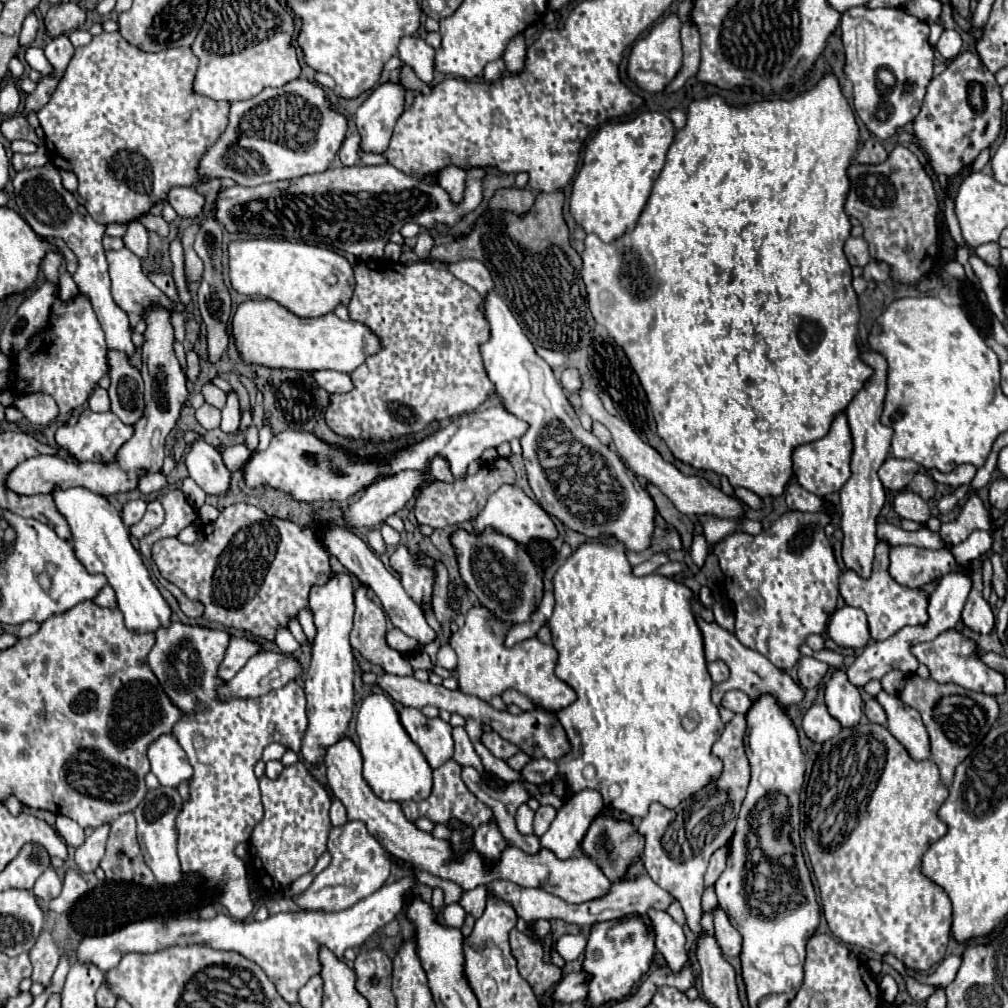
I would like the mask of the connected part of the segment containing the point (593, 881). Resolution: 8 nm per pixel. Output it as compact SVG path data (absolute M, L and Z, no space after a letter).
M510 847L510 851L506 851L506 855L502 855L502 863L498 863L498 871L494 871L494 875L490 875L490 879L510 879L514 883L522 883L522 887L540 887L560 899L564 899L566 903L586 903L586 901L594 901L604 897L610 887L612 881L602 873L602 869L586 855L576 855L570 859L554 859L554 855L550 855L550 851L542 849L538 855L526 855L524 851Z

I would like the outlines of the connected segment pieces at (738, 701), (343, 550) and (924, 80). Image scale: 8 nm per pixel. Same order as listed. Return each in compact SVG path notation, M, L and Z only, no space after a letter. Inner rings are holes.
M728 691L728 693L724 695L724 699L722 699L722 705L724 705L726 709L734 711L734 713L746 715L748 709L752 707L752 701L750 701L750 697L748 697L746 693L742 693L742 691Z
M334 525L332 529L322 529L322 531L320 531L320 537L322 537L324 547L326 547L334 557L338 557L340 563L342 563L348 571L352 571L352 573L358 577L360 583L364 583L364 585L368 585L370 589L374 589L374 593L380 597L380 601L382 601L382 605L384 605L384 613L388 615L388 619L392 621L392 625L394 625L396 629L400 629L400 631L406 633L408 637L416 639L420 647L424 647L424 645L428 645L430 641L436 639L436 633L434 633L434 629L426 623L426 617L424 617L422 609L406 595L402 583L398 583L398 577L380 561L380 557L378 557L358 535L354 535L352 531L346 531L344 527Z
M852 7L842 13L842 41L846 51L846 75L854 85L854 109L858 117L866 123L868 131L874 133L878 139L888 139L898 133L906 123L914 121L920 113L922 99L926 93L926 87L932 79L932 61L934 61L934 49L928 45L930 27L928 23L906 15L902 9L866 9L866 7ZM890 71L894 75L894 85L886 87L880 83L878 73Z

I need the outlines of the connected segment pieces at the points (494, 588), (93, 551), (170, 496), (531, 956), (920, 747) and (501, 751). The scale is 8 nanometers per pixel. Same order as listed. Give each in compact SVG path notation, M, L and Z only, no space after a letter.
M458 529L452 535L452 545L456 547L458 553L458 565L464 583L472 593L476 593L478 601L484 607L488 607L500 621L522 623L530 619L534 607L538 607L538 599L542 597L542 581L540 581L540 595L538 595L536 567L522 547L518 557L518 543L496 531L474 535Z
M84 487L74 489L58 489L54 491L56 507L68 519L72 529L70 543L88 573L106 575L110 587L116 591L118 609L124 615L124 623L130 631L136 633L156 633L160 627L170 625L170 605L152 583L146 565L142 563L140 553L130 543L130 533L124 527L120 513L114 505L106 501L102 495L94 495Z
M180 489L166 491L162 495L160 503L162 503L162 507L166 511L164 525L160 525L154 533L140 539L140 553L150 565L152 565L152 557L150 557L152 543L158 541L158 539L164 539L164 537L178 537L178 533L198 517L196 509L186 501L186 497L184 497L184 493Z
M514 929L510 933L510 947L512 955L518 961L518 971L522 979L530 983L536 995L544 995L550 987L556 985L556 981L560 979L560 967L542 961L542 945L534 943L532 939L526 939L526 935Z
M880 691L876 695L878 703L882 703L886 711L886 727L888 731L906 747L912 759L924 761L930 757L930 741L926 727L920 719L920 713L908 705L904 705L896 695Z
M484 733L482 735L482 743L490 749L490 753L494 755L494 757L498 757L498 759L508 759L508 757L512 757L512 755L516 755L518 753L518 747L514 747L510 741L506 741L506 739L502 739L498 733Z

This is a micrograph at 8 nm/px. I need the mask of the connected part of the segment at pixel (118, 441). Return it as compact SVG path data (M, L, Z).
M86 409L74 427L64 425L56 431L56 443L58 447L72 453L78 461L110 461L114 459L118 447L122 447L122 443L126 443L132 437L132 433L134 429L130 425L124 425L112 411L94 413Z

